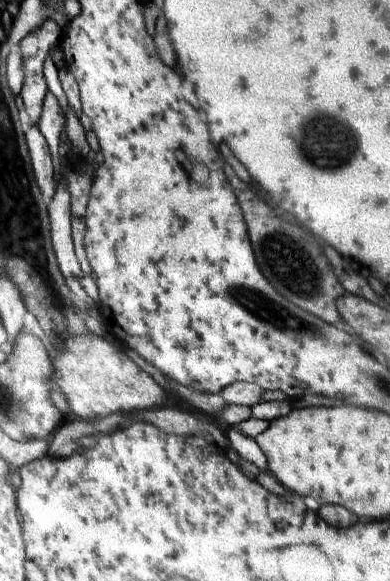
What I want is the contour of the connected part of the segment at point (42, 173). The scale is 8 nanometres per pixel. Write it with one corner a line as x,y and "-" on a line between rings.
32,124
24,135
35,181
40,187
43,199
49,201
56,191
55,169
51,161
49,145
36,125

